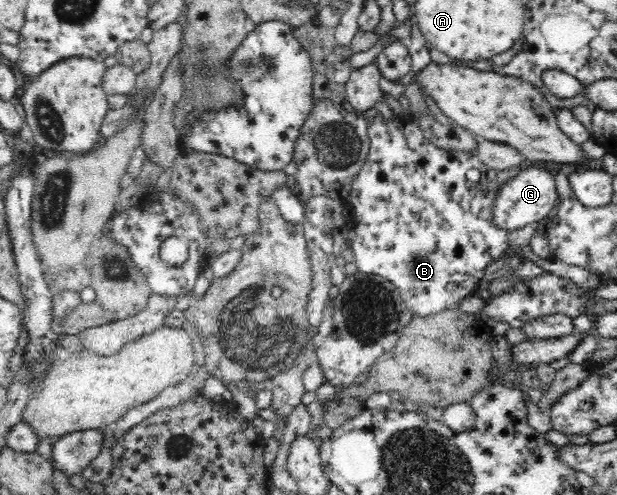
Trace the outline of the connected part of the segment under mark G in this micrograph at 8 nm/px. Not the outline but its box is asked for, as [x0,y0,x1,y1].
[492,165,558,230]

